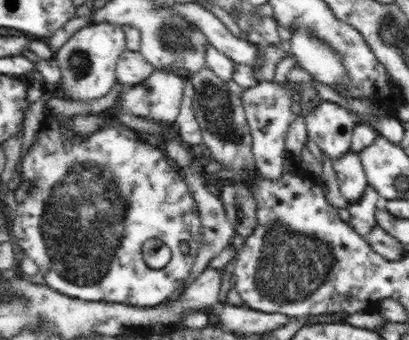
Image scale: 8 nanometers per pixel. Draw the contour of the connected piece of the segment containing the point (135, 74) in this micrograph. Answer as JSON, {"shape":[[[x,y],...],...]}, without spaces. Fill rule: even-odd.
{"shape":[[[125,49],[121,52],[116,64],[117,80],[127,86],[139,84],[149,78],[153,72],[153,65],[147,62],[140,51]]]}

